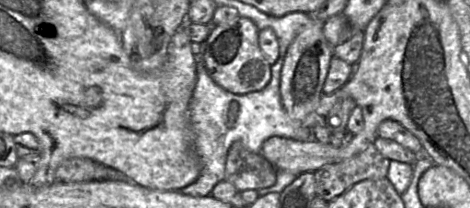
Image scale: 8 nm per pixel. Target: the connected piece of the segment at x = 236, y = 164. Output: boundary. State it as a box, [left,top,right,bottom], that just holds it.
[225,142,277,192]

